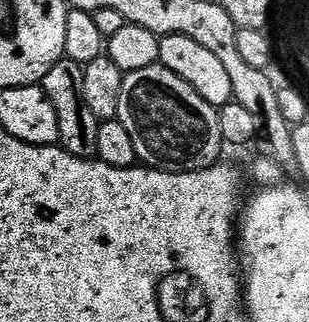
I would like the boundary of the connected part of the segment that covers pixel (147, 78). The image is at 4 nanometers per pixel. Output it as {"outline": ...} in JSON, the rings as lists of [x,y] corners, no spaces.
{"outline":[[[161,64],[124,73],[121,99],[117,103],[117,120],[125,131],[129,131],[129,136],[133,138],[133,151],[137,151],[139,161],[149,169],[160,169],[166,173],[192,173],[198,169],[208,169],[220,160],[219,152],[225,149],[219,109],[205,103],[205,99],[201,99],[201,95],[197,95],[197,91],[193,91],[185,79],[173,75],[173,71]]]}

